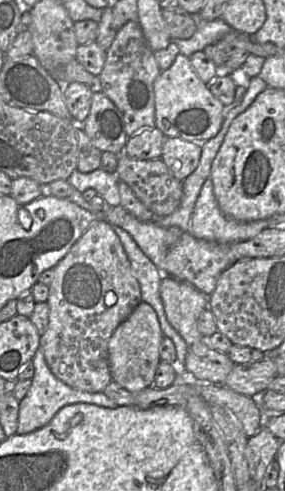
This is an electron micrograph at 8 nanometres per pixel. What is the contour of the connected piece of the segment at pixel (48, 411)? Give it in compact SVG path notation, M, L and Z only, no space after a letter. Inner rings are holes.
M41 347L37 349L32 362L34 365L34 375L31 379L32 383L28 392L19 402L16 434L24 435L44 427L51 421L51 419L61 408L70 404L88 403L106 408L115 408L118 406L117 403L108 398L103 392L88 392L78 390L57 378L51 372Z

